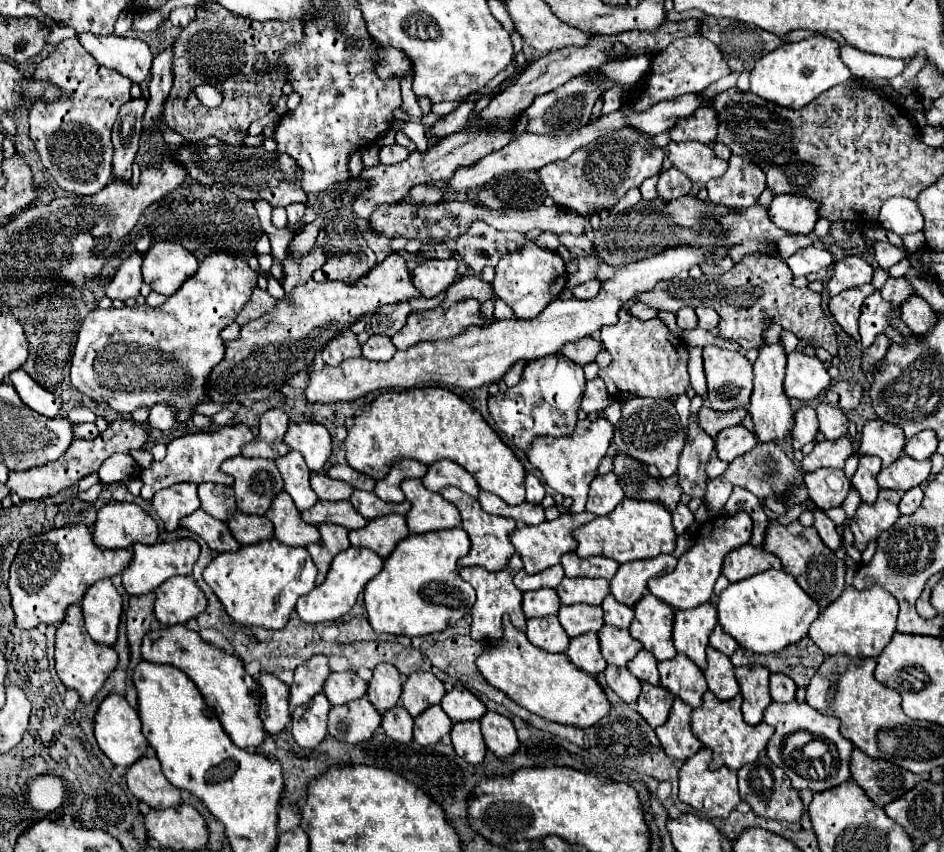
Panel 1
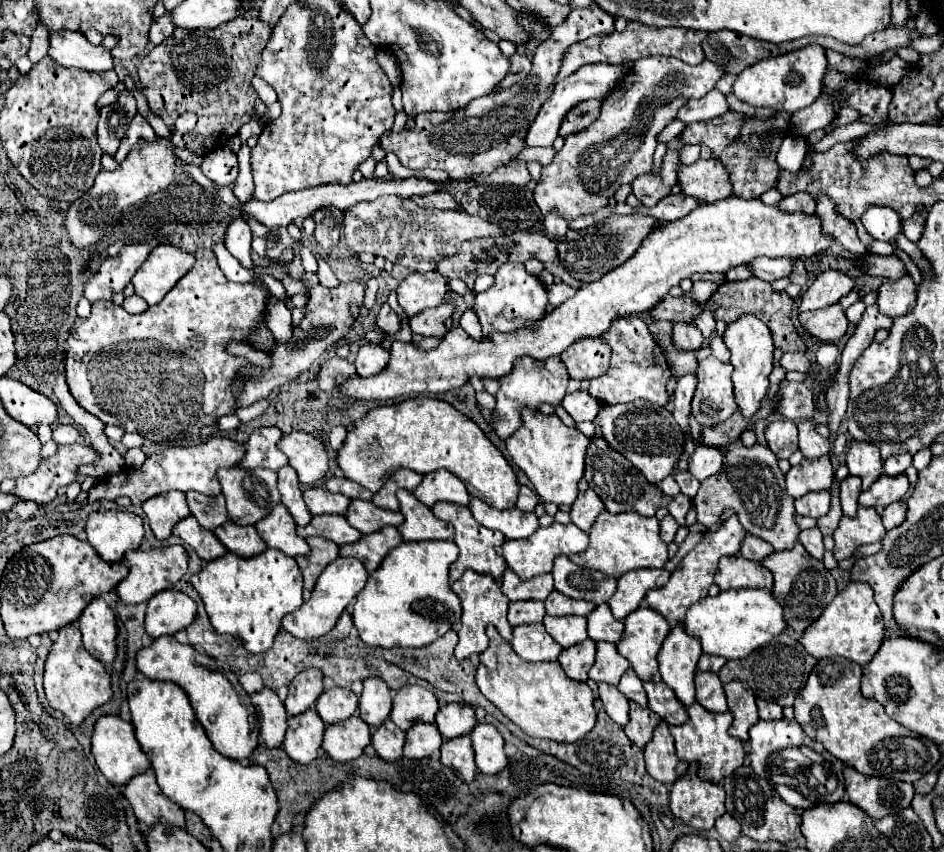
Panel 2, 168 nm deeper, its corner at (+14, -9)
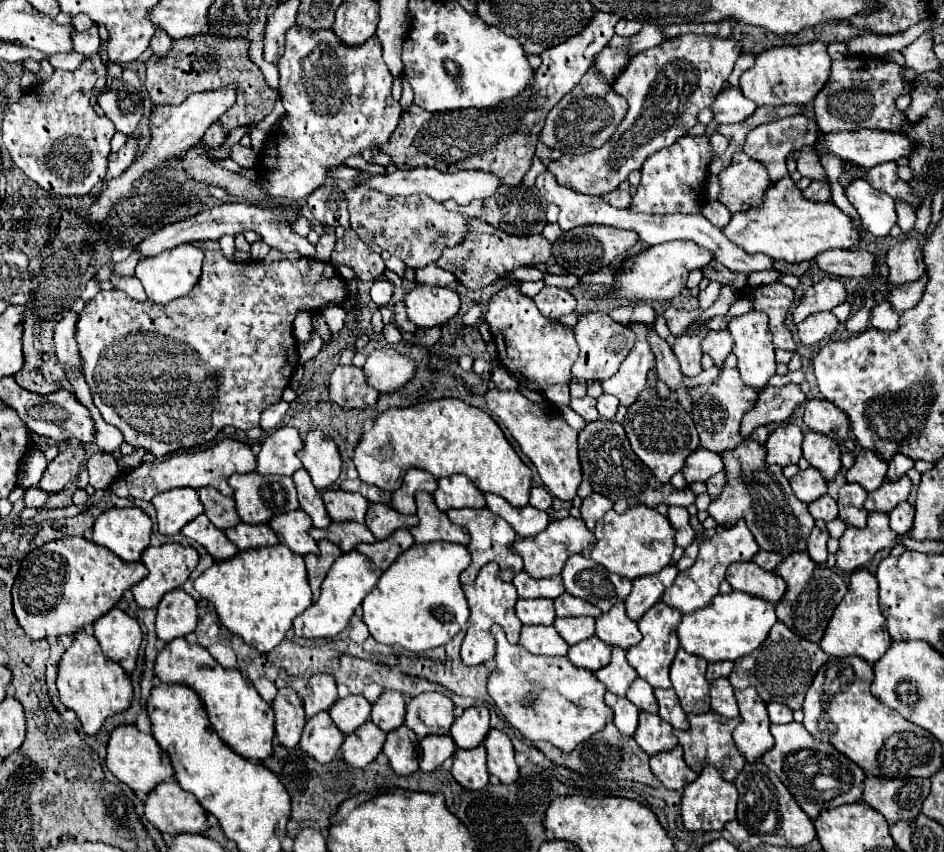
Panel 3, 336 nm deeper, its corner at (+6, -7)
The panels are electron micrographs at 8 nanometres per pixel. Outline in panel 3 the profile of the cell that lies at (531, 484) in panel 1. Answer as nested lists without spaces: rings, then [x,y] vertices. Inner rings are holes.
[[[534,486],[530,494],[530,506],[538,510],[548,510],[552,506],[552,494],[542,486]]]

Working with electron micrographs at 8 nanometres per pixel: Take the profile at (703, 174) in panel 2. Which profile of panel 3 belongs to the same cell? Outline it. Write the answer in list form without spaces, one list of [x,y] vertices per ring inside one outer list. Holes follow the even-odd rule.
[[[744,152],[734,156],[732,164],[720,174],[720,182],[720,202],[730,212],[738,212],[742,206],[756,206],[770,188],[766,166]]]

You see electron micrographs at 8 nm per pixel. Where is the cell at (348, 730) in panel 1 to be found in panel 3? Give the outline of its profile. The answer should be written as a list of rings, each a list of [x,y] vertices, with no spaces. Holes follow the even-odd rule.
[[[368,720],[356,732],[344,738],[342,744],[344,760],[356,768],[364,768],[370,762],[374,762],[376,756],[382,752],[384,740],[386,740],[386,732],[378,730],[378,726],[374,726],[374,722]]]

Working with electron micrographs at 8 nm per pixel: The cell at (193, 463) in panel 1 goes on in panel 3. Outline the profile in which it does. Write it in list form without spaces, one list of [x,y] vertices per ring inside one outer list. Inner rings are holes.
[[[224,438],[224,440],[220,440],[216,446],[212,446],[206,452],[174,454],[170,458],[164,458],[164,460],[142,462],[134,470],[118,474],[118,478],[112,482],[110,490],[116,496],[122,496],[122,498],[132,496],[132,498],[140,498],[140,500],[152,500],[156,494],[168,492],[172,488],[212,486],[212,488],[220,490],[224,496],[232,496],[232,490],[228,486],[228,478],[232,474],[236,474],[236,472],[238,474],[248,474],[248,472],[254,472],[254,470],[256,470],[256,456],[254,456],[252,448],[248,444],[238,442],[238,440]]]

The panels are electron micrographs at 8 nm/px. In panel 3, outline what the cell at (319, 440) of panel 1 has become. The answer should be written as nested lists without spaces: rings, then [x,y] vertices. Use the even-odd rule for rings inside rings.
[[[322,430],[308,432],[304,440],[304,450],[298,452],[298,458],[302,460],[304,468],[310,472],[312,484],[320,492],[332,486],[342,472],[342,458],[338,446]]]

